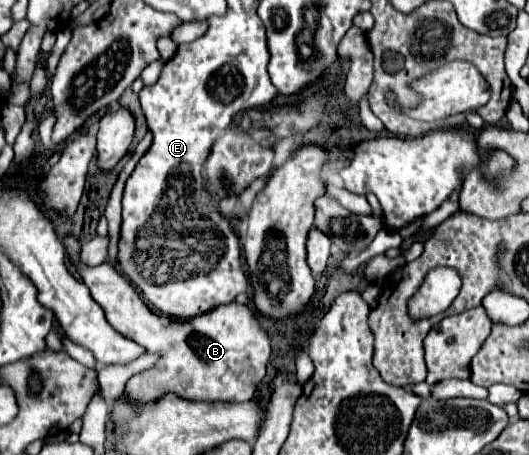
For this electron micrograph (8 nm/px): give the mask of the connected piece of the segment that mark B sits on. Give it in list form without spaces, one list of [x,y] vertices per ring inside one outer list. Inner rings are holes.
[[[68,236],[64,242],[72,262],[78,266],[84,284],[88,286],[92,298],[102,306],[102,310],[106,312],[106,320],[110,322],[110,326],[114,330],[118,330],[122,336],[138,342],[140,346],[146,348],[146,352],[156,352],[160,358],[158,362],[140,372],[134,374],[128,384],[128,396],[134,400],[150,400],[154,396],[160,396],[162,392],[178,392],[180,396],[186,398],[204,398],[204,400],[232,400],[232,398],[254,398],[262,378],[266,376],[266,360],[270,358],[270,340],[266,336],[266,332],[260,328],[259,315],[255,310],[250,310],[244,304],[238,302],[230,302],[230,304],[222,304],[218,308],[214,308],[212,312],[206,312],[202,316],[194,316],[190,320],[176,320],[176,318],[168,318],[168,316],[160,316],[154,314],[138,296],[138,292],[134,290],[134,286],[122,276],[118,274],[118,270],[110,264],[102,264],[96,268],[90,268],[86,264],[80,262],[78,258],[78,250],[80,244],[76,242],[74,236]]]

